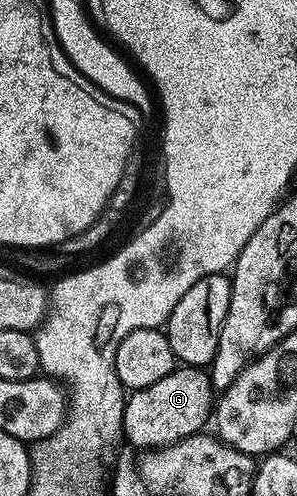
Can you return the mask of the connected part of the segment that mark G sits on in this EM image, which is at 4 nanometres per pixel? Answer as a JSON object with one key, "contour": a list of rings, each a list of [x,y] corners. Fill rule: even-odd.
{"contour":[[[176,366],[161,381],[140,391],[131,391],[123,405],[122,438],[132,448],[167,447],[190,435],[198,435],[213,415],[213,388],[208,372],[201,367]]]}

